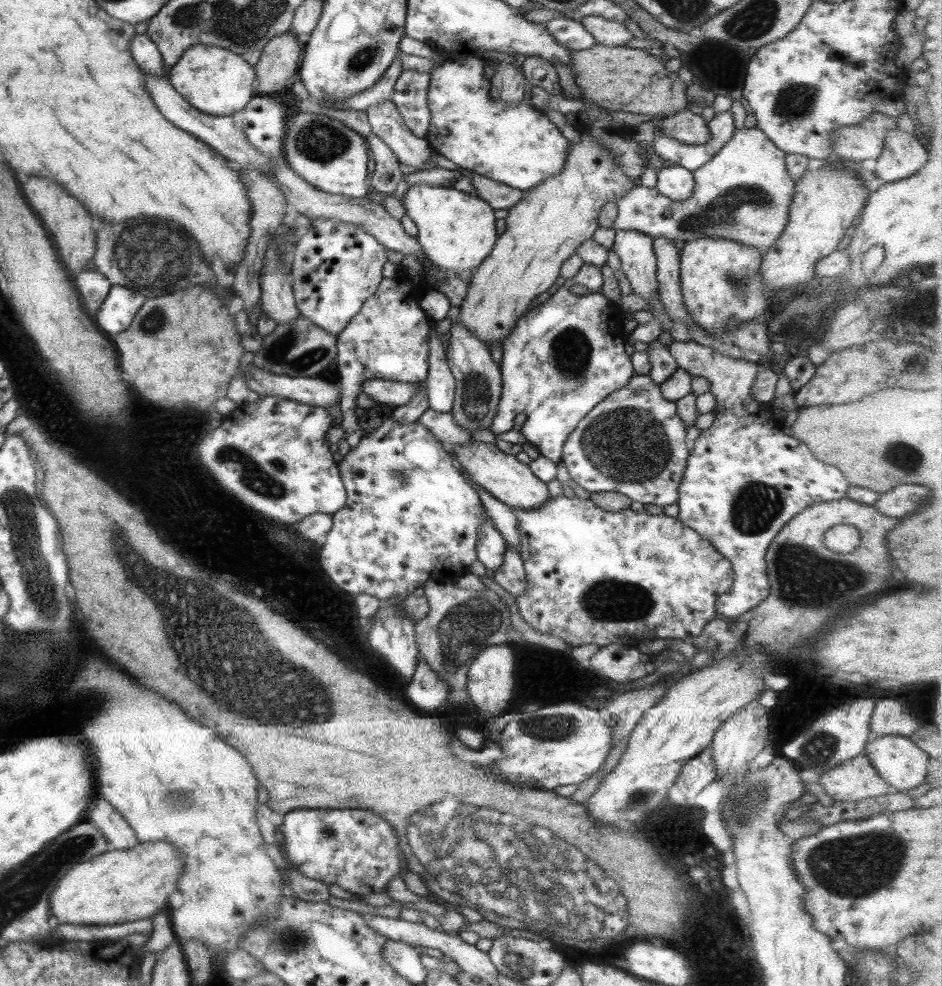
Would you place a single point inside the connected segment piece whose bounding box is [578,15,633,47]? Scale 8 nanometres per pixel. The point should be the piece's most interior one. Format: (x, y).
(605, 32)

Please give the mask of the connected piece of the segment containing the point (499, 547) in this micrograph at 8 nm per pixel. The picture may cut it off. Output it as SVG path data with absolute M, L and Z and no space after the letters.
M485 514L476 530L475 556L484 568L495 570L501 564L506 542L495 528L489 515Z

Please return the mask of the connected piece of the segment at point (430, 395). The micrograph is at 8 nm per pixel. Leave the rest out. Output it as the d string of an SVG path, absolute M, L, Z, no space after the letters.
M436 321L429 322L427 338L427 376L424 380L428 408L437 412L451 412L454 400L454 378L446 362L445 346L435 336Z

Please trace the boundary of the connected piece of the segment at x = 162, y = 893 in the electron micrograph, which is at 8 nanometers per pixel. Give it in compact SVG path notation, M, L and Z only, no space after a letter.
M165 842L138 843L131 849L110 850L91 860L78 862L57 882L48 898L48 914L57 924L108 926L147 919L165 906L167 896L176 890L175 884L183 872L177 851Z

